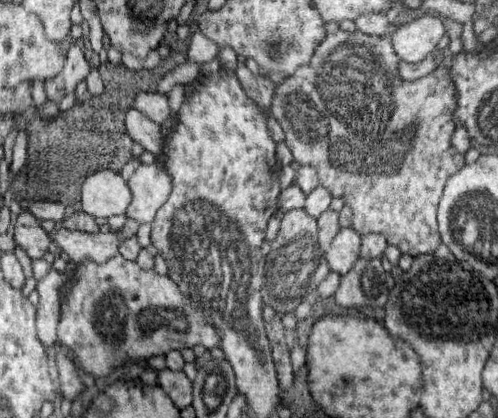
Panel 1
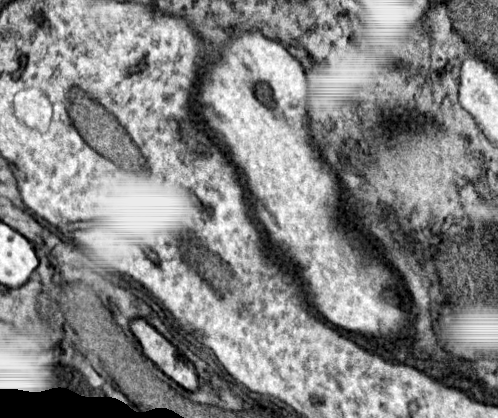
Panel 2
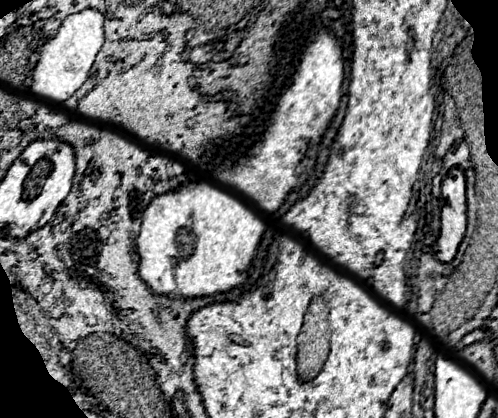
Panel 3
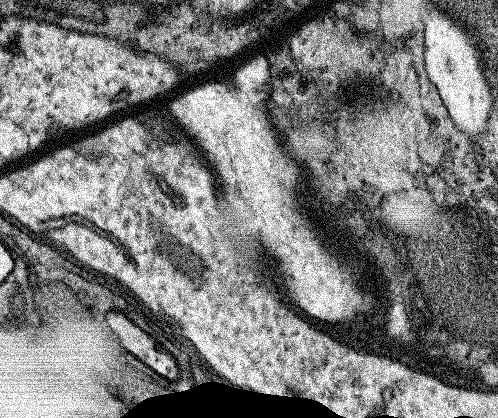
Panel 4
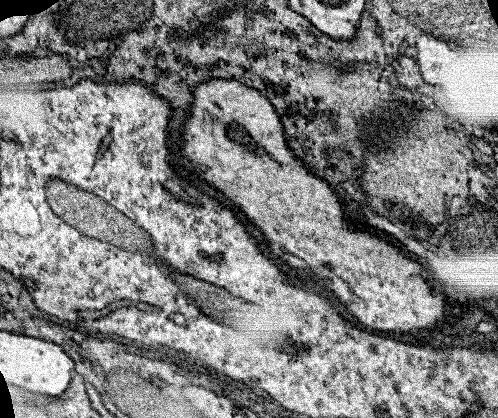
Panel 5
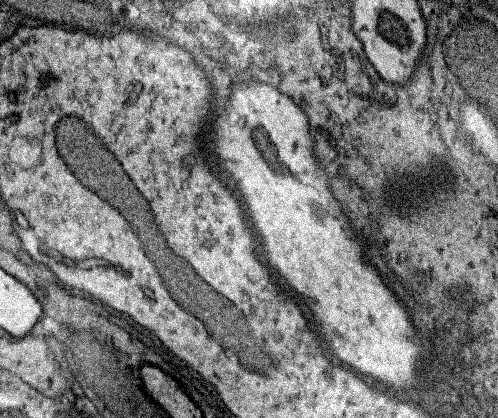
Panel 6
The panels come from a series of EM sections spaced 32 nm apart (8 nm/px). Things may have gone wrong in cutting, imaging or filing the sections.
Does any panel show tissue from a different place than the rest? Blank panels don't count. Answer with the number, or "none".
1

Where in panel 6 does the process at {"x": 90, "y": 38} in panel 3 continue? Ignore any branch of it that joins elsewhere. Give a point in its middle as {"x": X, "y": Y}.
{"x": 473, "y": 123}

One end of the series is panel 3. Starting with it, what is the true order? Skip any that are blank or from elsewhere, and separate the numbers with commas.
3, 4, 2, 5, 6

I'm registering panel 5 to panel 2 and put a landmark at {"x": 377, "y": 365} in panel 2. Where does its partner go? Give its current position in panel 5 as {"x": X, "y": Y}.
{"x": 426, "y": 355}

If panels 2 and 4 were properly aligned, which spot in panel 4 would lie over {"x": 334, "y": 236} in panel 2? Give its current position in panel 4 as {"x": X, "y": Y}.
{"x": 312, "y": 227}

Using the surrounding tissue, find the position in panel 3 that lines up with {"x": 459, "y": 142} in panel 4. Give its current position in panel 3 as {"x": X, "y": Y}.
{"x": 111, "y": 31}

